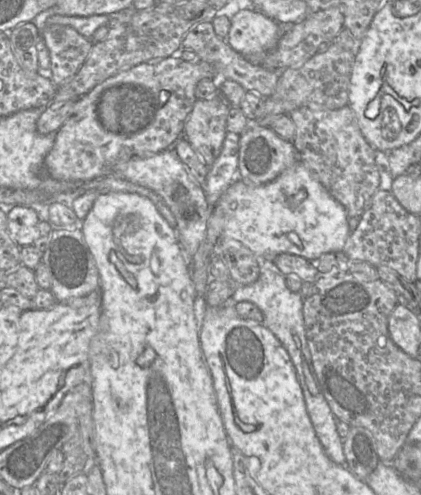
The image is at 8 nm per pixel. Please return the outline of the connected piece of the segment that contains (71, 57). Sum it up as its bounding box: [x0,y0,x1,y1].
[41,25,93,86]

